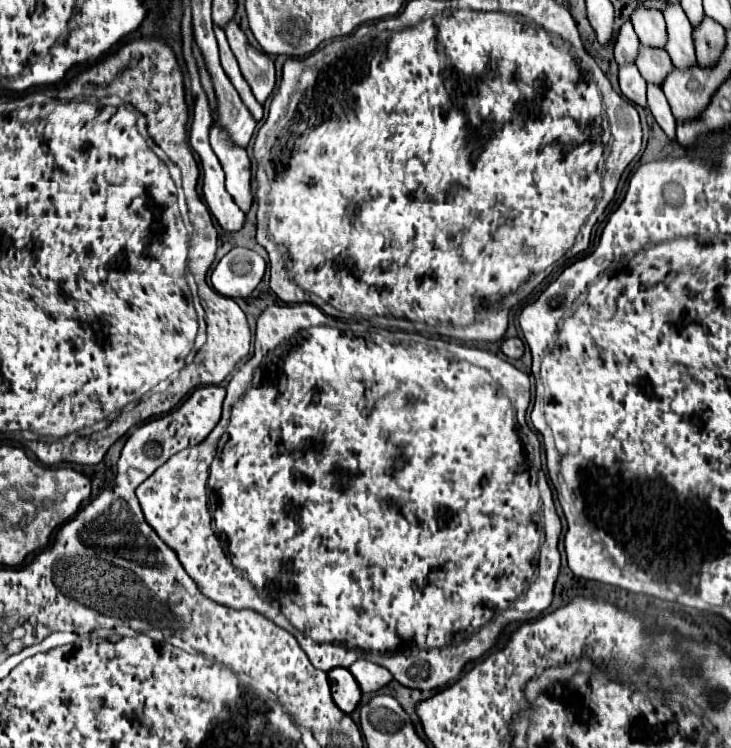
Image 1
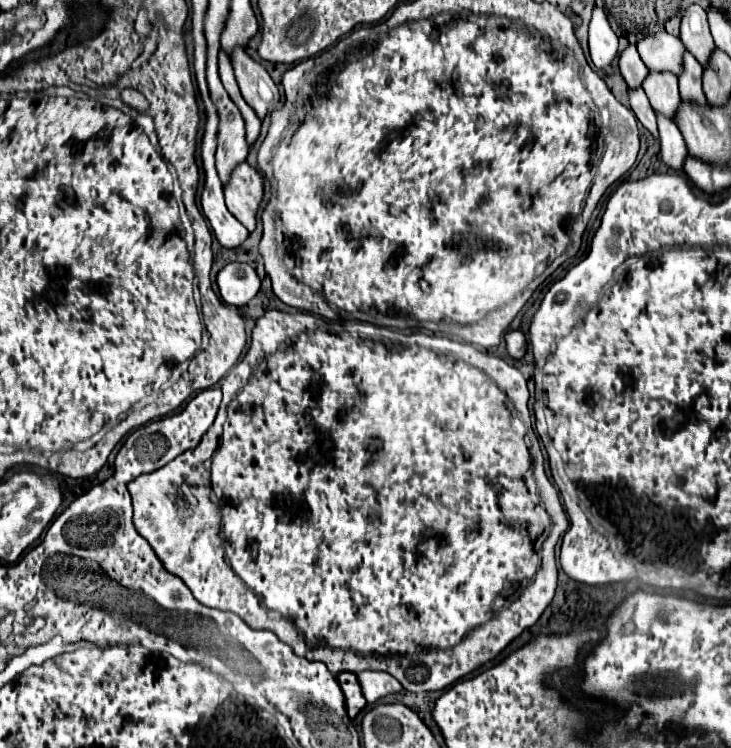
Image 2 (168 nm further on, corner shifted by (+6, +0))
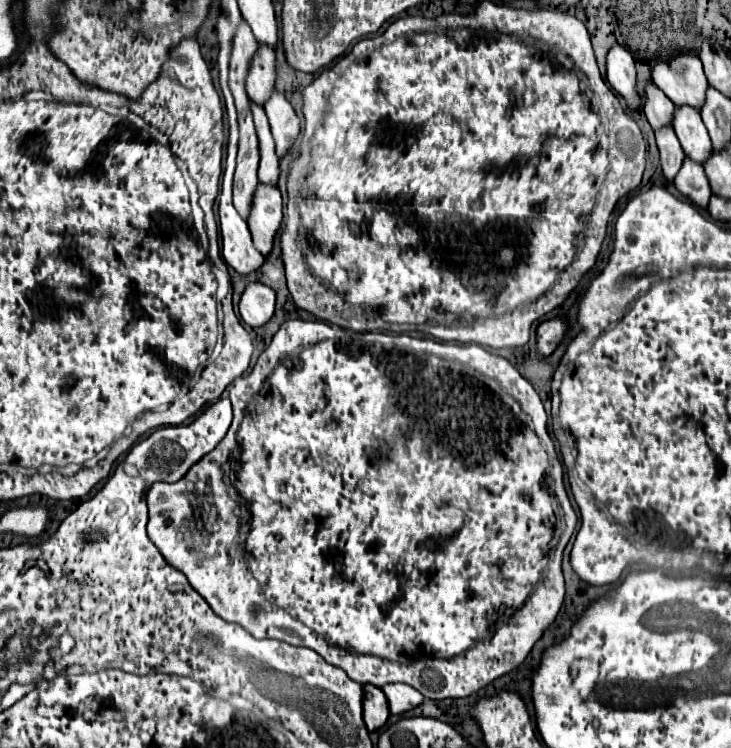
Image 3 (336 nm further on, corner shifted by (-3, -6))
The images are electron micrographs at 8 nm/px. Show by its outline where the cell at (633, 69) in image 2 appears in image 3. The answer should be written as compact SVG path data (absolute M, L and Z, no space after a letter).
M648 82L644 92L646 92L644 114L650 122L650 126L654 130L658 130L660 126L672 128L672 112L676 112L676 106L672 104L672 100L668 100L666 94L660 88L656 88L654 82Z

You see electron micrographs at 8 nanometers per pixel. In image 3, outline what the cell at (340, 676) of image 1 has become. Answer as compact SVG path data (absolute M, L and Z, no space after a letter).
M372 684L364 686L364 722L370 732L382 728L390 716L384 692Z

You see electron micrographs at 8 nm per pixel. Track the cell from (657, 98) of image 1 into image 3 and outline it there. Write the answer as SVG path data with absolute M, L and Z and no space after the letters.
M686 158L680 174L674 180L674 186L678 188L680 194L684 194L696 206L708 208L708 198L712 196L712 190L708 186L708 178L706 178L704 168L700 164Z

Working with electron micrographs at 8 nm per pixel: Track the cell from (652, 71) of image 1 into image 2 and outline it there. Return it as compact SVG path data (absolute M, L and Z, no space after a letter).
M649 72L643 80L643 90L651 102L651 106L665 116L673 118L675 108L679 106L679 90L677 90L677 76L671 72Z

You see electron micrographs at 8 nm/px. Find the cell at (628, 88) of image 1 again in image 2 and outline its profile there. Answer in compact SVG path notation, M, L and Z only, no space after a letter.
M629 88L629 104L631 104L631 110L635 112L637 120L657 138L657 122L655 122L655 114L653 114L653 108L645 96L645 92L641 88Z

